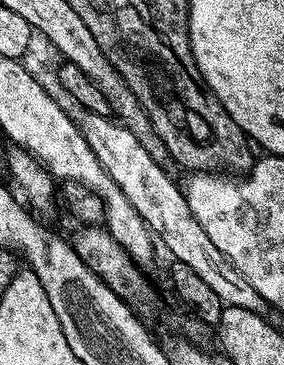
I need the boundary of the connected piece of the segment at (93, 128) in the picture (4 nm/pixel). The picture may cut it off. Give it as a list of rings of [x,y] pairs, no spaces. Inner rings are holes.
[[[86,108],[76,112],[73,121],[77,123],[83,138],[87,138],[87,146],[91,146],[103,170],[123,190],[124,196],[144,218],[145,224],[158,241],[168,246],[174,259],[191,267],[219,295],[222,305],[239,306],[252,312],[261,312],[266,307],[265,299],[255,290],[255,286],[251,286],[251,282],[247,282],[247,278],[239,274],[239,270],[215,246],[215,242],[199,225],[198,219],[191,214],[182,187],[173,182],[164,165],[155,162],[147,154],[142,143],[130,130],[116,119],[100,116]]]

